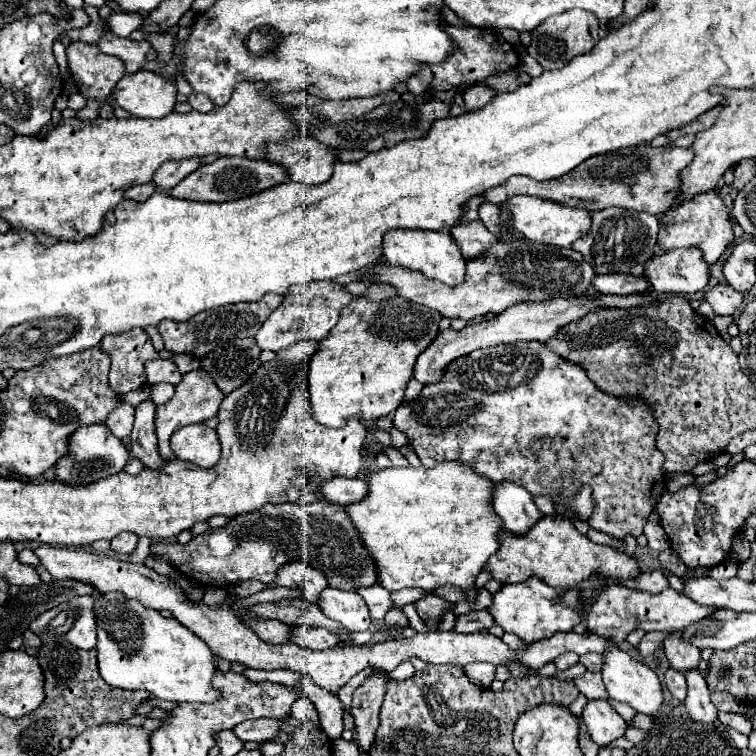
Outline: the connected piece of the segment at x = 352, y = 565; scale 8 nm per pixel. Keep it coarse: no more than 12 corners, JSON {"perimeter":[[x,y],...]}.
{"perimeter":[[266,504],[188,544],[152,544],[228,588],[304,560],[332,588],[376,584],[344,506]]}

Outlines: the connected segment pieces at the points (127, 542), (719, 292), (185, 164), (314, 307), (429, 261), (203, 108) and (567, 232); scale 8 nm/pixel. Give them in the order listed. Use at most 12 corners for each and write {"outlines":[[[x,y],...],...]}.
{"outlines":[[[122,532],[112,538],[112,550],[130,554],[136,548],[136,534]],[[726,282],[706,290],[718,316],[734,316],[744,294]],[[200,160],[168,162],[156,170],[152,184],[170,192]],[[334,282],[292,286],[256,334],[262,350],[322,340],[352,300]],[[392,230],[384,260],[448,286],[466,258],[448,232]],[[188,96],[188,102],[198,112],[210,112],[214,108],[208,96]],[[514,196],[508,202],[524,238],[572,246],[592,212]]]}

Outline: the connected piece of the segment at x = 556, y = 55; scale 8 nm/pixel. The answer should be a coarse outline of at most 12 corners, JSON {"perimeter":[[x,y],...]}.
{"perimeter":[[590,12],[550,16],[532,32],[544,70],[566,66],[600,40]]}

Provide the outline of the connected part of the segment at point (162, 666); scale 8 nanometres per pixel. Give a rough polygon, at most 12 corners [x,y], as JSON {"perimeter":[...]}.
{"perimeter":[[126,598],[94,604],[106,684],[214,702],[212,650]]}

